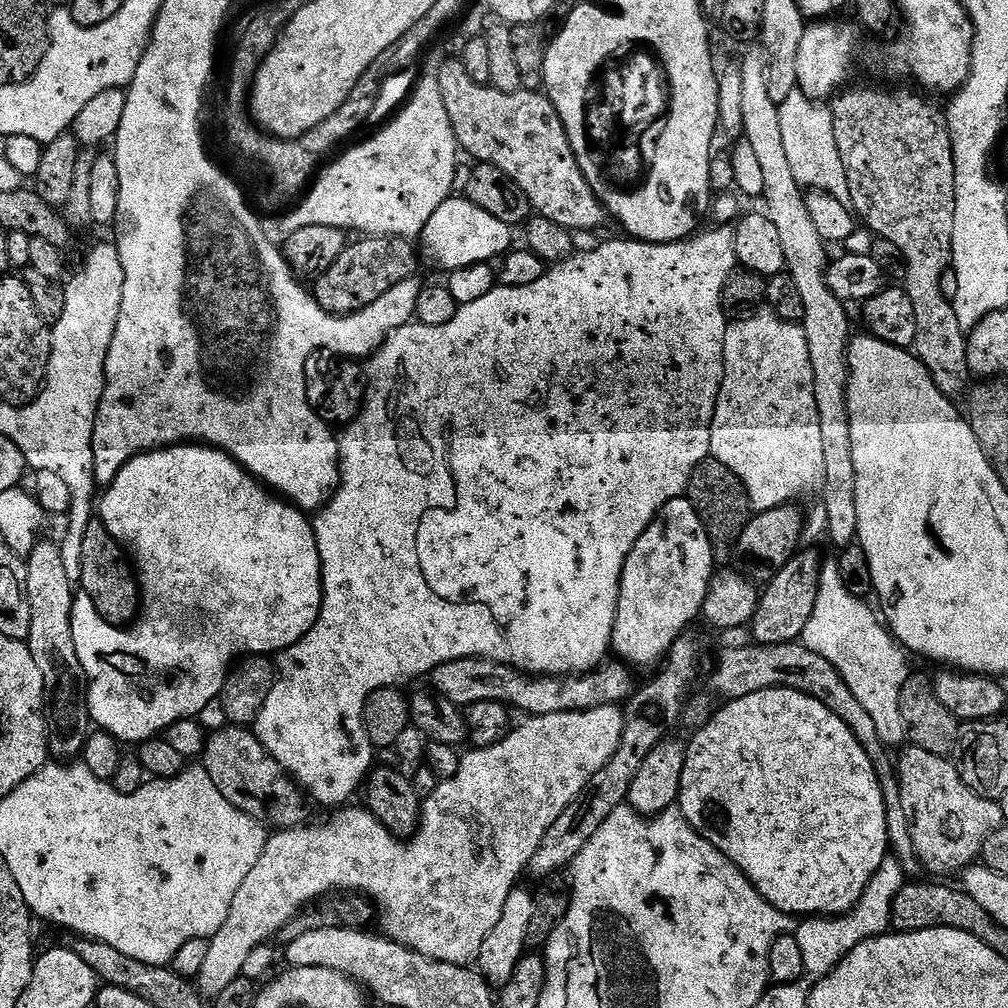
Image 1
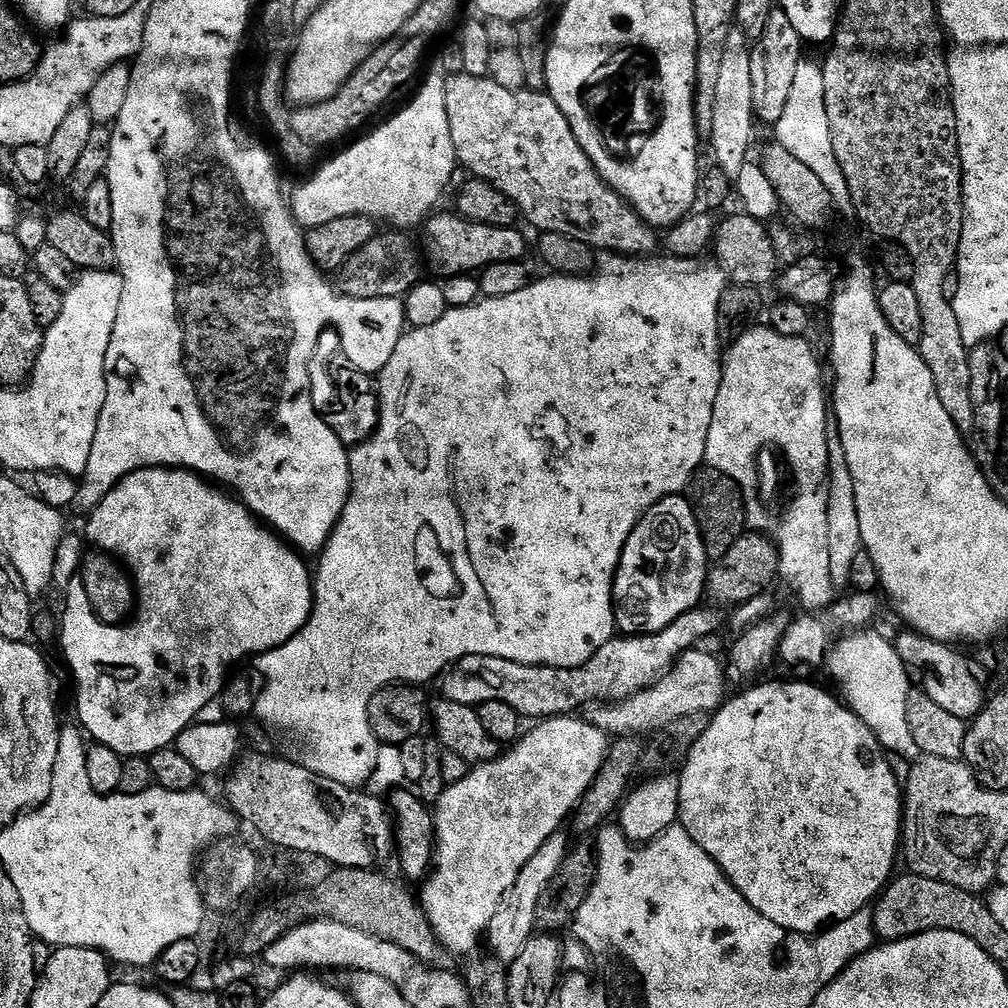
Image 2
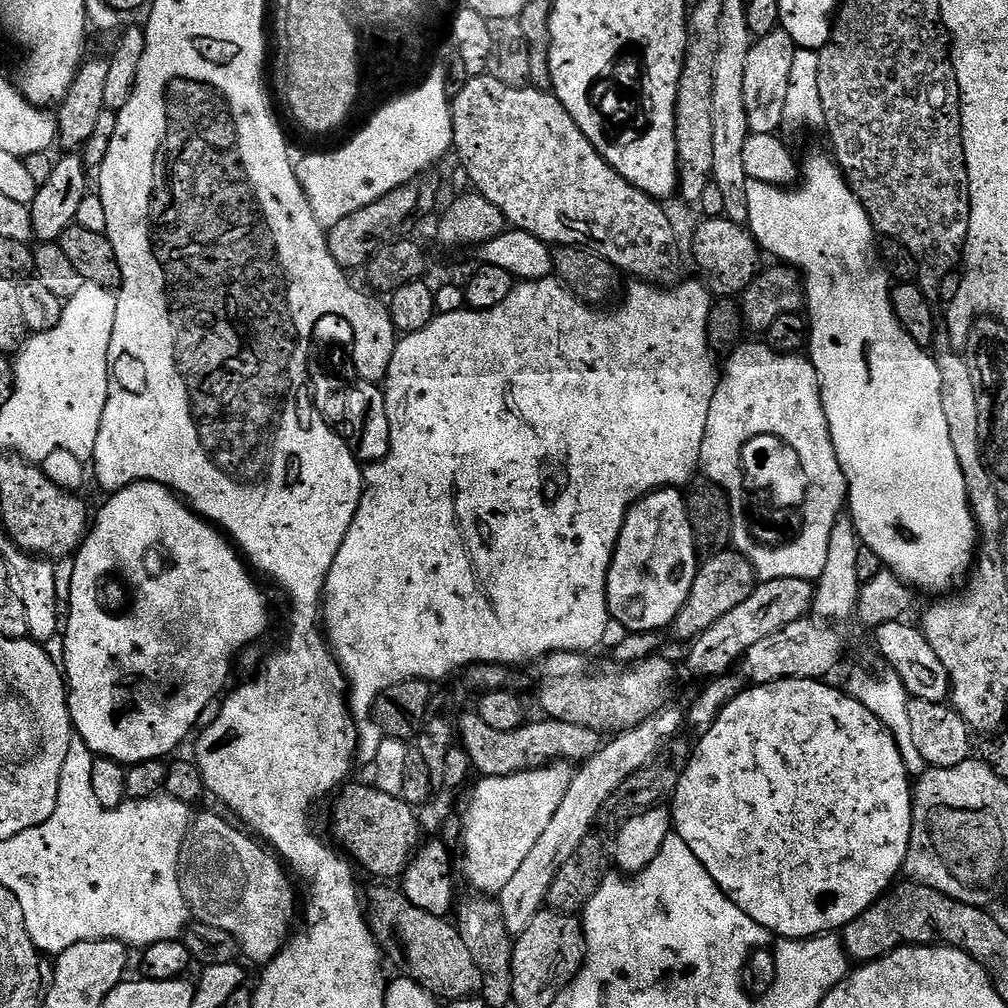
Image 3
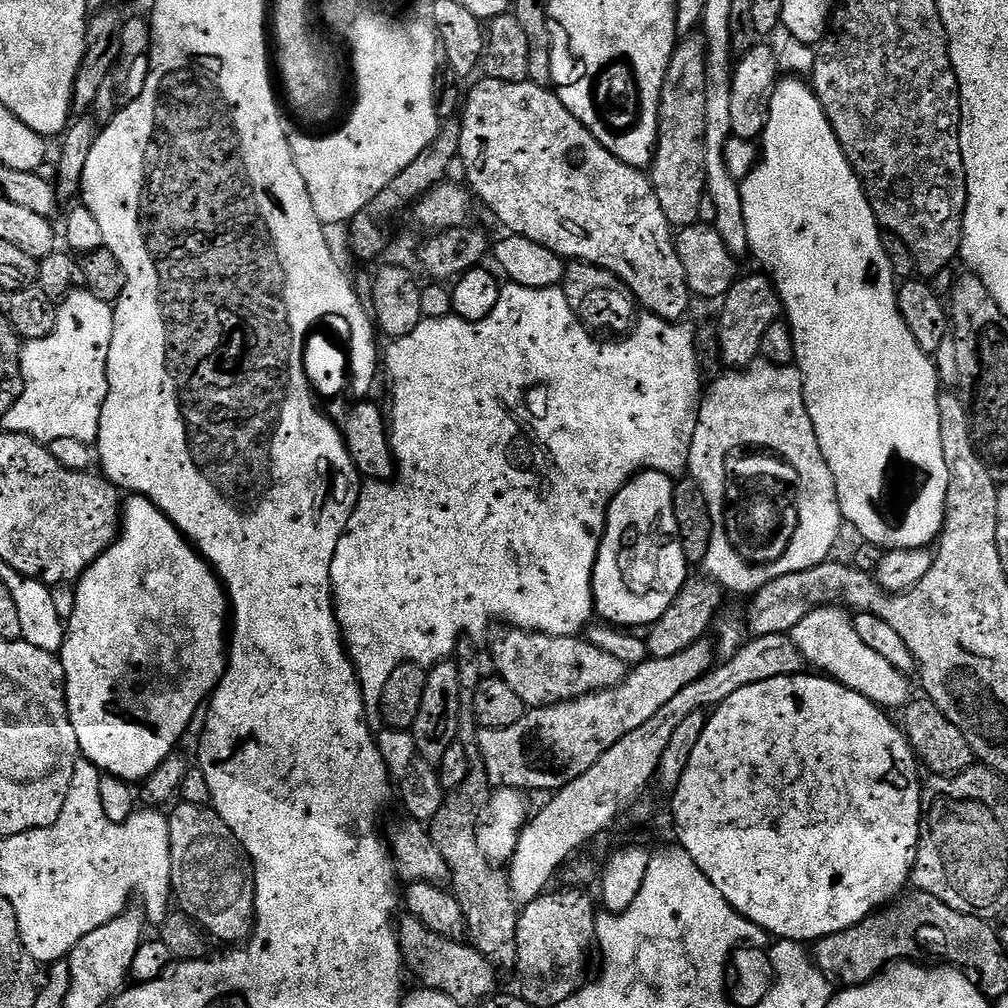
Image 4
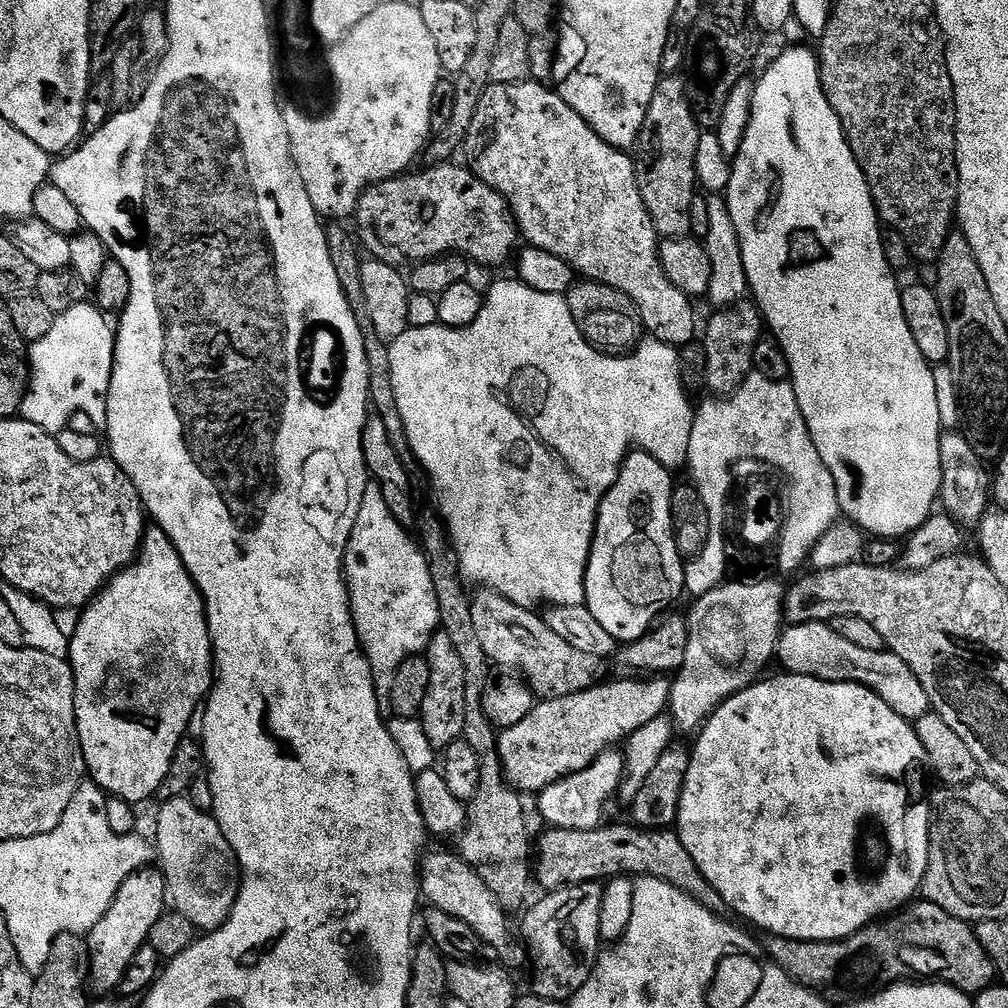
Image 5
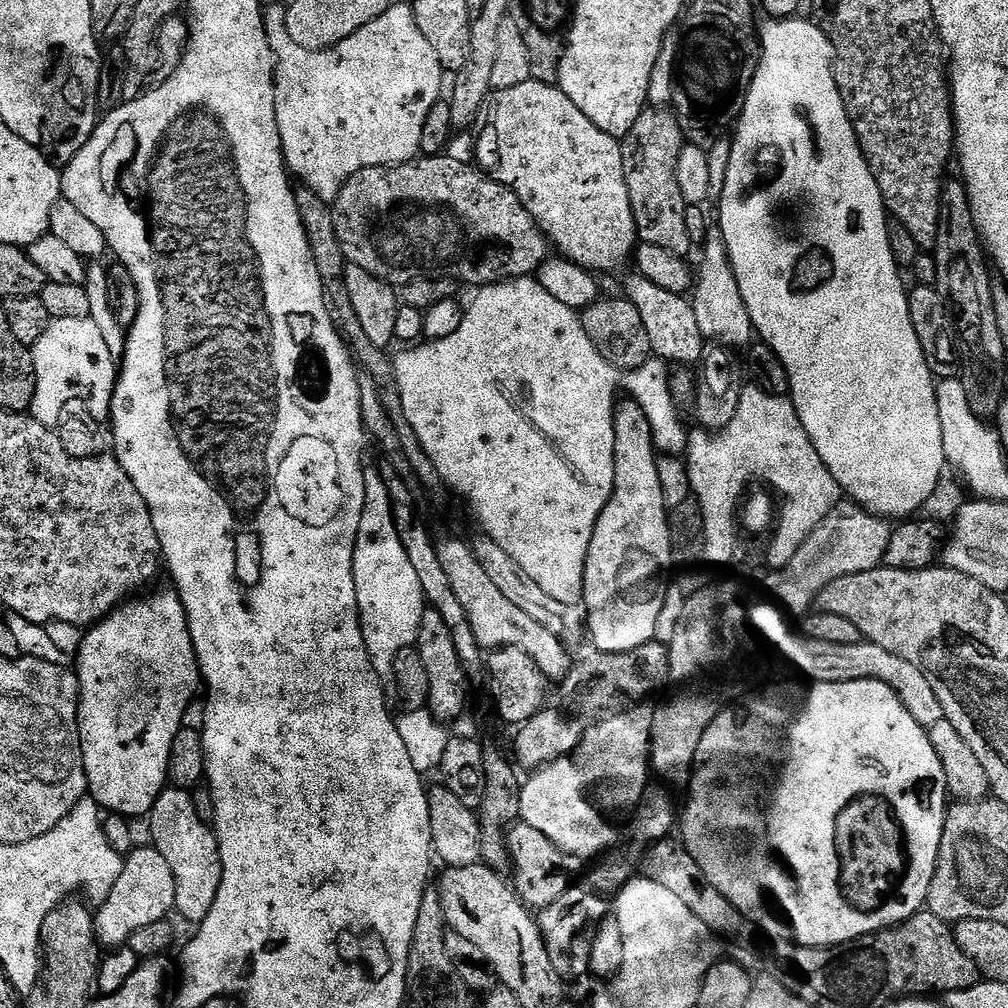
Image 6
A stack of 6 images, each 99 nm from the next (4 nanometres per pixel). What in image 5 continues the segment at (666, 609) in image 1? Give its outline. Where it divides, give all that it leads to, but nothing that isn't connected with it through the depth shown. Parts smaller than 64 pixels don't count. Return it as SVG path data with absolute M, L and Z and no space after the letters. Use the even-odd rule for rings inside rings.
M629 451L620 465L618 478L596 511L596 532L592 536L592 552L588 555L588 569L584 575L584 604L599 625L621 645L633 644L647 636L657 623L656 615L685 591L686 564L676 545L676 529L672 527L672 476L673 473L648 452Z

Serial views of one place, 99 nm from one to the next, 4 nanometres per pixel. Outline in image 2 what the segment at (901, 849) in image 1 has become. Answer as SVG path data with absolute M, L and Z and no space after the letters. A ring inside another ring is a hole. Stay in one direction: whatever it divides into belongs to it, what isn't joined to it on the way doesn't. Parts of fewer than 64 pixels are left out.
M696 647L682 653L665 676L625 700L597 703L589 707L586 719L609 738L638 738L642 732L655 734L686 714L715 713L725 703L726 668L720 656L702 654Z

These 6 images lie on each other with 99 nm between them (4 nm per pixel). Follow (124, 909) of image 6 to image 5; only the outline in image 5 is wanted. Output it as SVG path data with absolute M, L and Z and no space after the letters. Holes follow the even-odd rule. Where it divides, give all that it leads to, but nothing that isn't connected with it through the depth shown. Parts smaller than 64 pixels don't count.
M149 866L130 874L130 878L122 882L102 922L98 922L98 926L94 926L86 933L90 988L91 991L93 988L97 992L95 994L97 997L107 997L119 989L132 959L141 947L147 945L150 930L154 930L154 922L158 922L158 918L163 916L165 911L166 885L163 872Z

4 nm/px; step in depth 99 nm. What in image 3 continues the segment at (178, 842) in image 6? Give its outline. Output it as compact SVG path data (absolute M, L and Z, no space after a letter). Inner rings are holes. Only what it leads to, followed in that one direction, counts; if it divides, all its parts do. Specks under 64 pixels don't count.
M204 812L201 816L199 813L193 819L180 851L182 898L193 921L226 930L236 939L245 961L253 960L257 966L263 966L269 964L288 943L288 927L291 926L292 915L296 912L296 900L292 897L291 886L288 885L290 876L285 865L259 839L253 838L235 823L232 824L227 824L222 817L215 816L212 812Z

